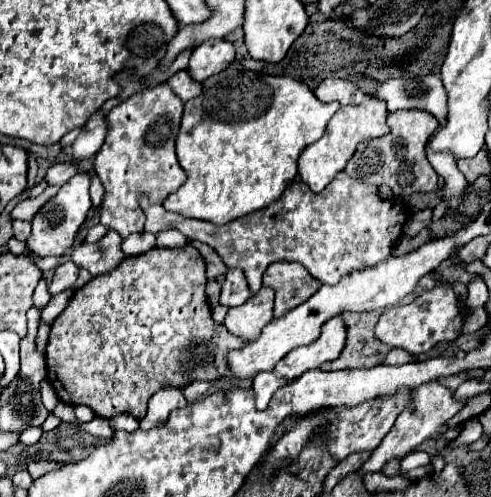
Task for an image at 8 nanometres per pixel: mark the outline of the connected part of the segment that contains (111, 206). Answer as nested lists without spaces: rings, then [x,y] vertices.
[[[167,85],[143,91],[143,95],[135,95],[135,99],[125,99],[107,113],[109,133],[105,145],[95,155],[95,171],[107,189],[101,203],[101,223],[121,233],[123,239],[143,231],[145,215],[137,203],[139,193],[149,195],[153,203],[161,203],[185,183],[185,173],[175,155],[181,113],[183,101]]]

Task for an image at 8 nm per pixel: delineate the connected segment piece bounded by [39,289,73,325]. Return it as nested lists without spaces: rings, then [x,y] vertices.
[[[65,289],[63,293],[59,293],[59,295],[55,295],[55,297],[51,297],[51,301],[49,301],[49,305],[43,309],[43,313],[41,313],[41,323],[45,323],[45,325],[51,325],[53,323],[53,319],[67,307],[67,303],[69,303],[69,299],[71,299],[71,295],[73,295],[73,289]]]

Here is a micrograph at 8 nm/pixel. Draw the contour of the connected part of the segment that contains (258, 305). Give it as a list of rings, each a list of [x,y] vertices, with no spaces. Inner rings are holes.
[[[261,287],[255,295],[249,297],[249,301],[229,309],[223,325],[229,333],[245,341],[255,341],[261,335],[261,329],[273,319],[273,297],[275,291]]]

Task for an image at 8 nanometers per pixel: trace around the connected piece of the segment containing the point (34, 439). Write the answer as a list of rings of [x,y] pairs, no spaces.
[[[29,427],[20,435],[20,443],[23,444],[36,444],[43,434],[41,427]]]

